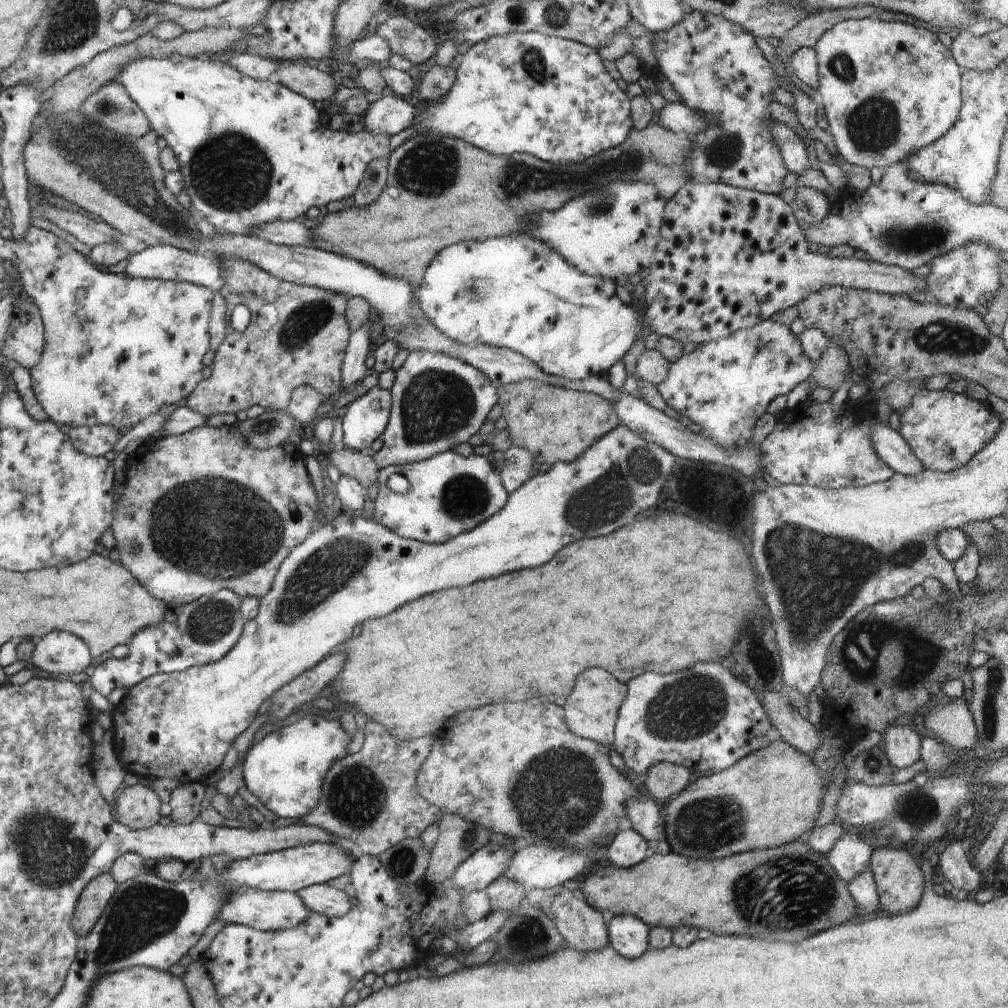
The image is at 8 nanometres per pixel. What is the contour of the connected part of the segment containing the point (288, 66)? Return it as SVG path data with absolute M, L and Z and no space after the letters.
M281 62L281 67L269 76L269 80L314 102L334 99L338 87L331 73L292 62Z

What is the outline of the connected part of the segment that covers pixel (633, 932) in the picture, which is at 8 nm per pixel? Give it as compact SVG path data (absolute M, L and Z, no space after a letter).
M614 915L607 923L610 944L618 954L629 959L642 956L649 950L650 927L632 915Z

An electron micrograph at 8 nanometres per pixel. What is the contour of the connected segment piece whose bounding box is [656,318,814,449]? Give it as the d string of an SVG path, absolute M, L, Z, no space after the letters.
M770 318L730 336L708 341L698 346L694 352L682 355L677 361L669 363L667 379L656 387L667 406L702 426L700 433L721 447L735 449L750 442L756 421L767 412L767 406L774 397L787 396L800 382L811 376L813 370L814 364L806 356L799 337L790 331L789 325Z

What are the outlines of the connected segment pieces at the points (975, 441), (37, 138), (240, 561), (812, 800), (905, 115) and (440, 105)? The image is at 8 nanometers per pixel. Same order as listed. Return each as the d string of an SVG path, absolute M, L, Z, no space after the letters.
M922 388L901 411L900 408L895 411L900 419L899 433L923 468L943 473L964 466L1001 430L1002 420L987 402L967 398L965 393L955 393L947 388L943 391Z
M78 110L64 114L48 115L35 124L31 137L23 148L23 161L27 179L56 196L62 196L84 208L90 216L100 216L105 223L124 236L132 236L145 242L148 247L156 245L170 245L191 253L200 250L200 232L196 230L194 214L180 206L176 198L164 186L164 170L158 156L158 138L154 129L150 129L144 136L131 137L103 130L96 123L87 122L87 116Z
M236 424L219 427L204 425L181 435L166 435L165 437L156 435L155 438L149 438L141 448L129 456L125 486L125 494L119 500L118 512L114 515L112 527L116 541L115 548L118 548L120 552L118 561L137 577L137 580L152 596L164 601L172 608L187 605L200 599L201 596L212 595L222 589L230 589L241 598L258 597L261 599L268 595L280 572L281 564L300 543L304 543L309 538L312 524L319 520L318 500L316 500L310 476L304 466L303 452L300 452L298 447L296 447L296 452L294 450L288 452L286 444L267 449L254 448L247 443Z
M780 738L751 752L726 770L698 777L695 782L688 783L668 803L663 828L666 840L672 852L686 858L722 858L746 850L788 844L813 828L814 822L818 820L828 779L822 770L814 766L812 758Z
M877 17L868 19L848 19L835 24L827 30L814 47L817 54L819 66L819 88L817 89L817 99L820 105L825 108L825 113L829 122L828 132L834 138L834 144L839 154L846 162L864 166L864 168L880 168L886 170L890 165L906 162L907 158L920 150L920 148L936 142L940 136L954 126L959 119L961 109L961 73L958 63L955 61L951 50L947 48L937 37L929 26L920 23L909 24L896 21L881 21Z
M538 31L511 32L502 36L487 38L473 44L470 50L462 56L462 60L456 68L457 75L454 86L441 101L430 104L419 103L415 107L415 118L410 127L414 126L416 128L415 132L422 132L422 134L456 137L477 145L478 148L486 149L489 153L494 153L495 155L526 153L552 164L581 163L599 152L604 152L622 144L633 127L631 99L628 94L618 87L616 81L606 71L602 61L597 50L588 45L578 41L553 37Z

